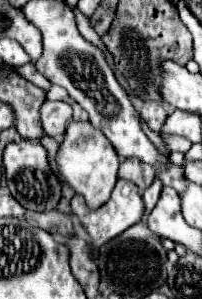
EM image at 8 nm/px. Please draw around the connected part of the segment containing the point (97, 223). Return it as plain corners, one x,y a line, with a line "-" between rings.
117,181
115,189
113,189
113,193
111,193
111,199
109,199
105,205
101,205
99,209
87,209
83,197
75,195
75,197
71,199
71,211
73,211
73,215
81,221
83,229
89,233
89,237
91,237
91,247
93,247
93,249
99,249
99,247
105,245
109,239
121,235
125,229
129,229
131,225
135,225
135,223
141,221
143,201
141,201
141,195
139,195
139,191
137,191
135,185
131,185
129,181

